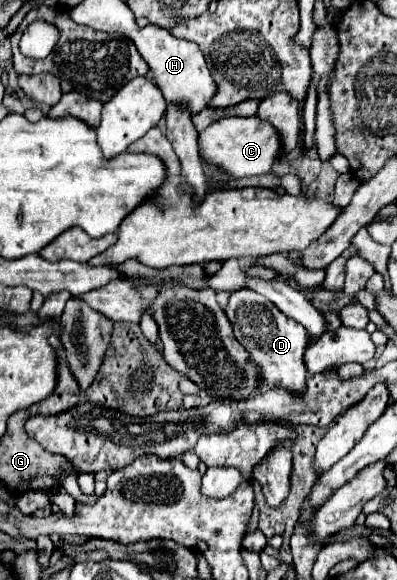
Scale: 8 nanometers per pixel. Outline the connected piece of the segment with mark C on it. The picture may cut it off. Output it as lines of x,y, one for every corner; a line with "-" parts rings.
229,116
213,122
203,132
199,132
199,148
201,148
199,150
201,158
209,166
221,168
233,178
243,178
243,176
257,176
271,172
273,162
279,156
281,142
275,128
269,122
261,120
259,116
249,116
249,118

